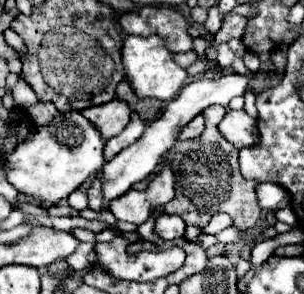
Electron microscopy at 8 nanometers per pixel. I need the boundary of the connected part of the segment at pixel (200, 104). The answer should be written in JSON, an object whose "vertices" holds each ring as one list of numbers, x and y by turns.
{"vertices":[[229,74,229,76,223,76,219,80,207,80,207,78,199,78,199,80,193,80,191,84,187,84,185,88,181,88,179,96,175,96,163,110,161,110,161,116,157,116,155,120,149,122,149,126,145,128,143,136,131,144,129,148,121,150,113,160,109,160,105,166,103,166,103,208,109,206,109,202,121,194,125,194,135,182,141,182,145,178,149,178,155,168,161,164,163,156,169,152,169,148,179,140,179,134,181,130,197,116,201,114,207,106,213,106,213,104,221,104,221,106,227,106,231,98,235,96,241,96,245,94,245,86,247,86,247,78,245,76,239,76,239,74]]}

